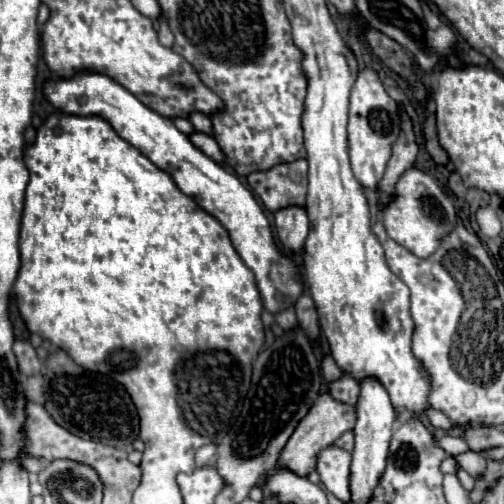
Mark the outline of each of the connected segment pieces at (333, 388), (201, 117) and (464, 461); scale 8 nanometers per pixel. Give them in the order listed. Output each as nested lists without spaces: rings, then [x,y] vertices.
[[[344,372],[342,378],[330,382],[328,390],[330,390],[330,394],[332,394],[336,400],[342,400],[342,402],[348,402],[348,404],[356,404],[358,394],[360,394],[358,380],[352,378],[348,372]]]
[[[192,112],[188,116],[188,120],[192,122],[192,126],[198,130],[198,132],[204,132],[204,134],[212,134],[212,124],[210,124],[210,118],[202,112]]]
[[[462,452],[462,454],[456,454],[454,456],[456,458],[456,462],[472,476],[472,478],[476,478],[478,474],[482,474],[484,472],[484,466],[486,466],[486,462],[476,454],[476,452]]]

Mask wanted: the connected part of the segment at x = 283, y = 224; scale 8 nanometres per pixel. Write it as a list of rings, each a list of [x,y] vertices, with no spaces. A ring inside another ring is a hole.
[[[284,208],[276,212],[276,234],[280,244],[286,248],[288,254],[302,254],[304,240],[308,236],[308,218],[304,208]]]

